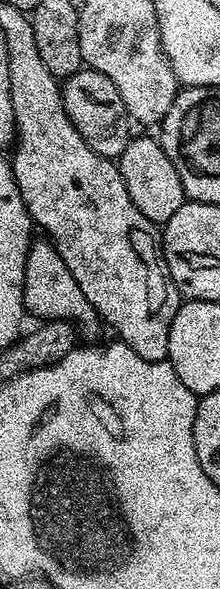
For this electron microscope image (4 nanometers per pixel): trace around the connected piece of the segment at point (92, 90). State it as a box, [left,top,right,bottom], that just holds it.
[62,67,130,159]

